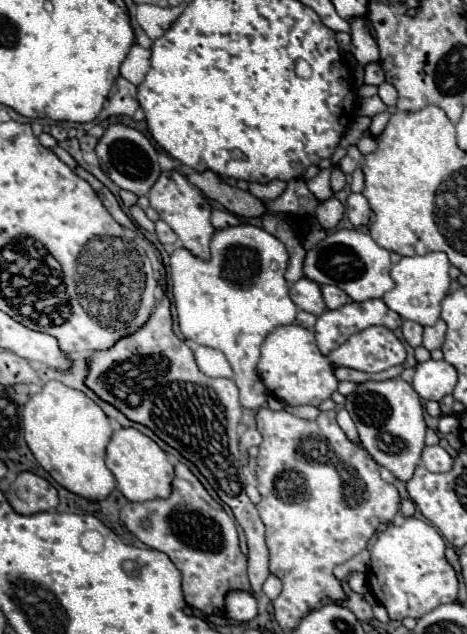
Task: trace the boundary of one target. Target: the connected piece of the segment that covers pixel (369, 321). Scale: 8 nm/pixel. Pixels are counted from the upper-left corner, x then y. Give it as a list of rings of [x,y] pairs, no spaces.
[[[382,300],[350,302],[336,310],[326,310],[316,322],[316,342],[324,356],[342,346],[350,334],[360,332],[368,326],[382,324],[390,328],[402,342],[402,316],[392,312]]]

